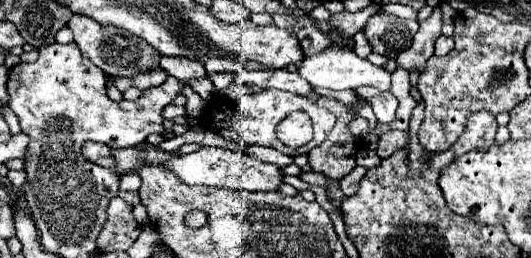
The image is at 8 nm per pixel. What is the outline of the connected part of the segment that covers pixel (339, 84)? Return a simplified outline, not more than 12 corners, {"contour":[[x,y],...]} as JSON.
{"contour":[[338,46],[296,72],[314,88],[390,90],[390,74]]}

